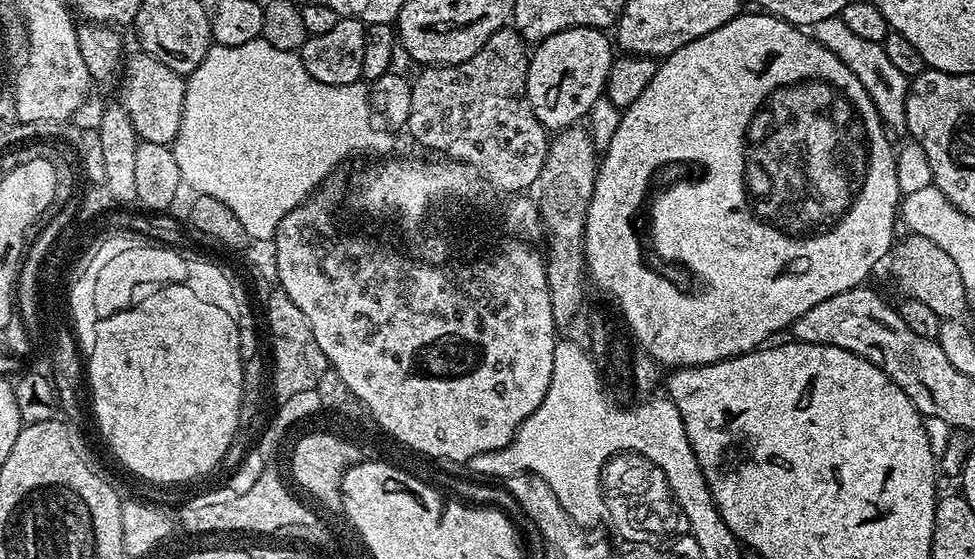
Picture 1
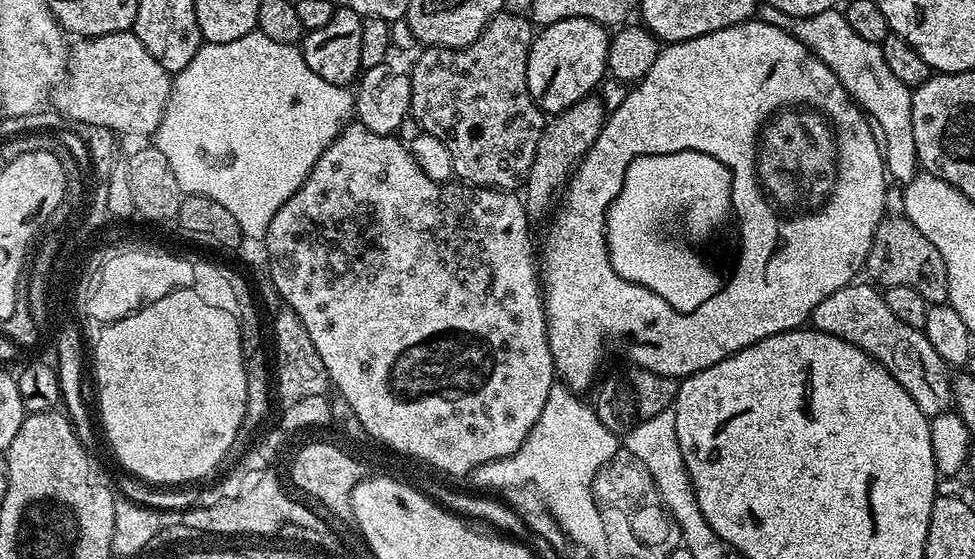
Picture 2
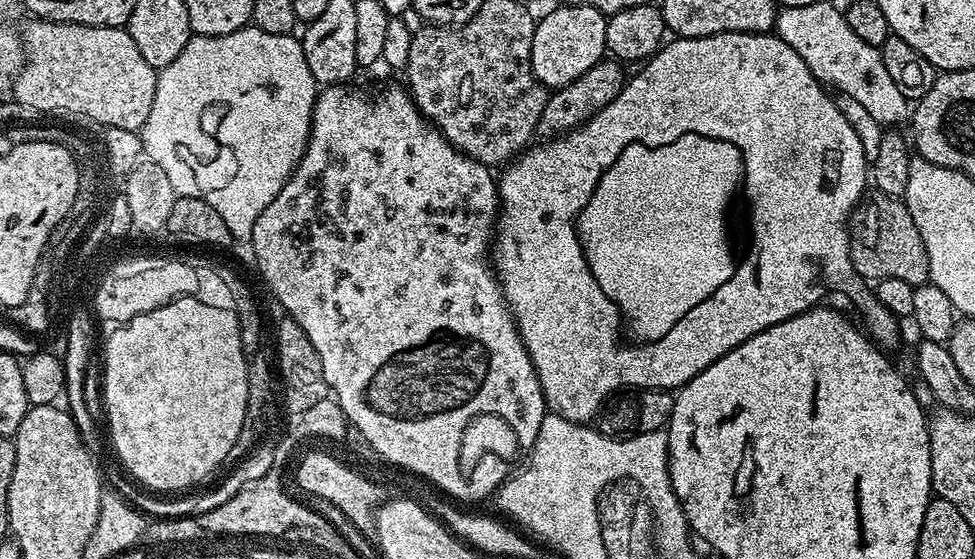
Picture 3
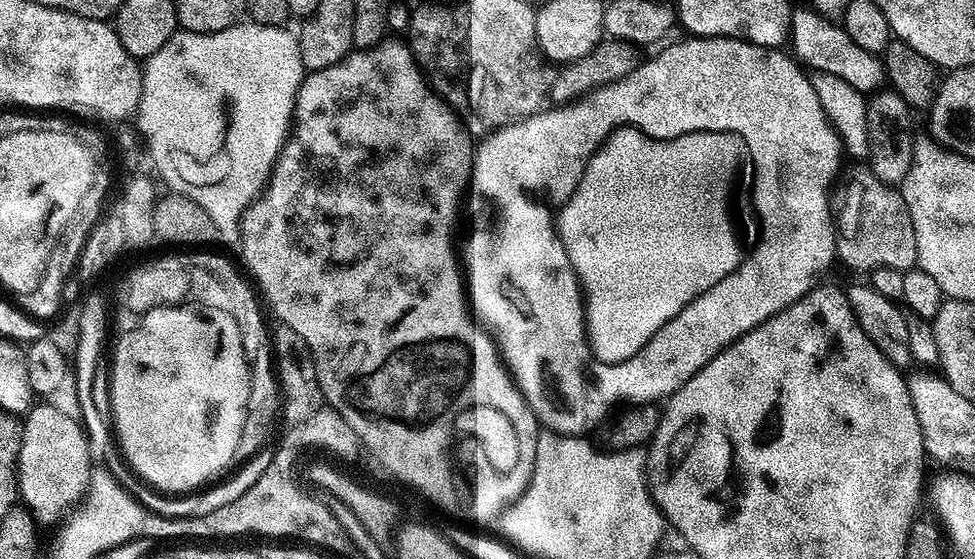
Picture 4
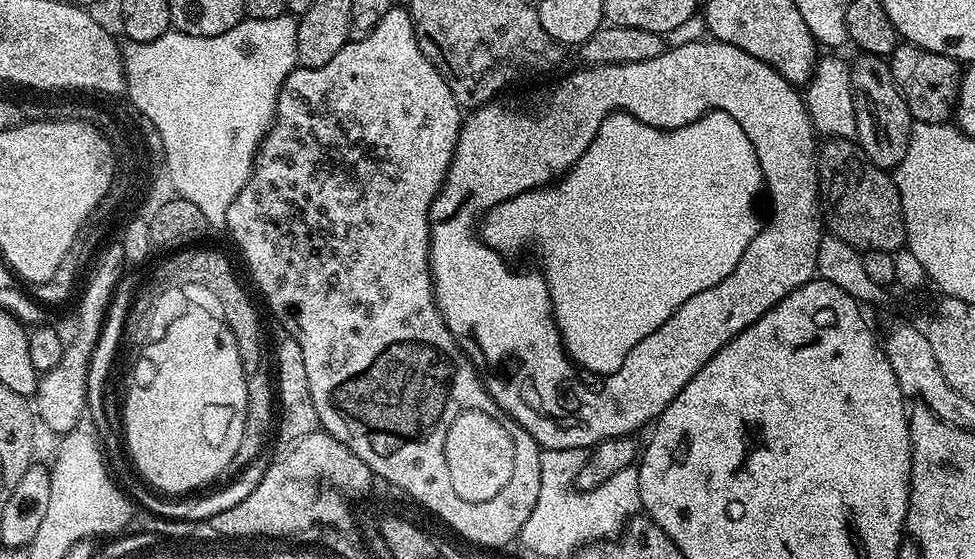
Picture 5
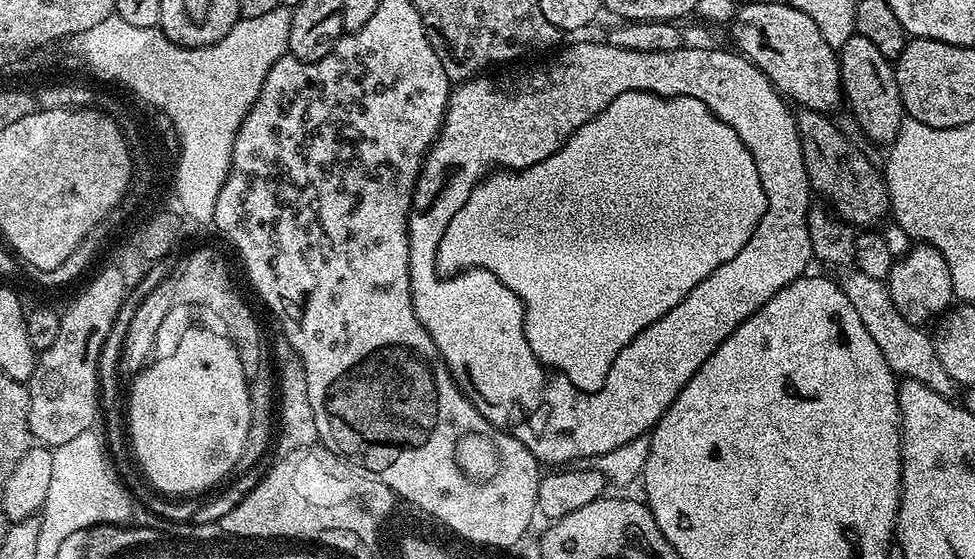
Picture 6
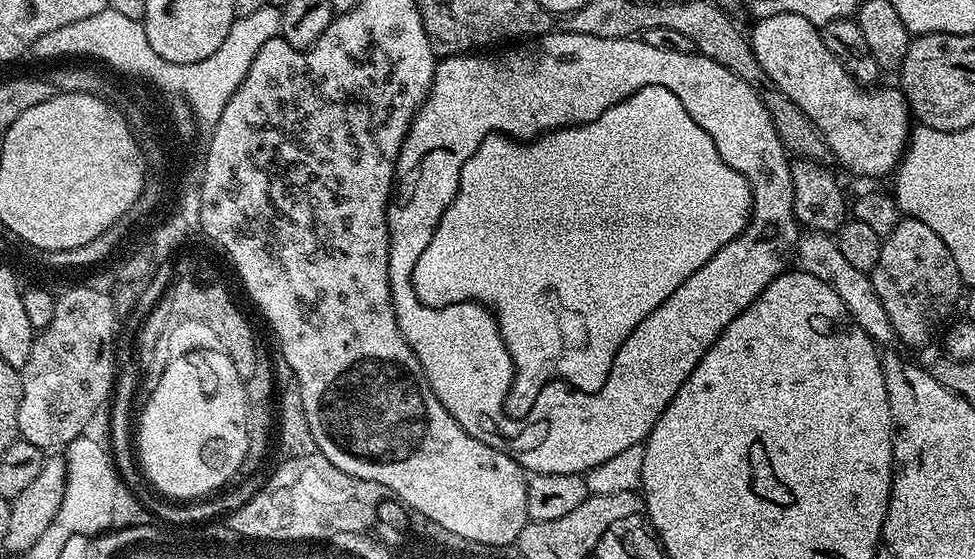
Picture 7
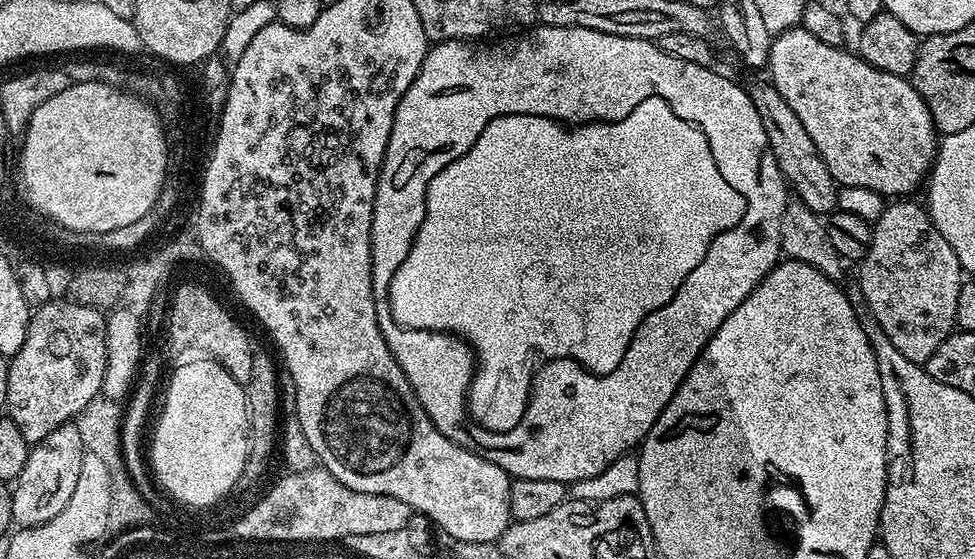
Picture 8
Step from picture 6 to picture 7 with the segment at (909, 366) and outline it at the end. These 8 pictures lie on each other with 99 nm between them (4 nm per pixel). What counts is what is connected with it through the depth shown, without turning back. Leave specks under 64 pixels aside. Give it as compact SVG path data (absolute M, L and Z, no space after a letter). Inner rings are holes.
M805 231L796 242L794 256L797 261L800 259L799 267L803 271L814 274L814 278L822 278L822 282L826 282L826 286L830 286L830 290L834 290L834 294L842 298L852 320L858 322L858 326L862 326L862 330L866 330L866 334L877 345L888 346L884 344L897 339L894 326L890 326L890 317L886 315L874 290L871 275L862 270L854 270L854 266L850 266L850 261L842 254L842 250L838 250L835 239L829 233Z

